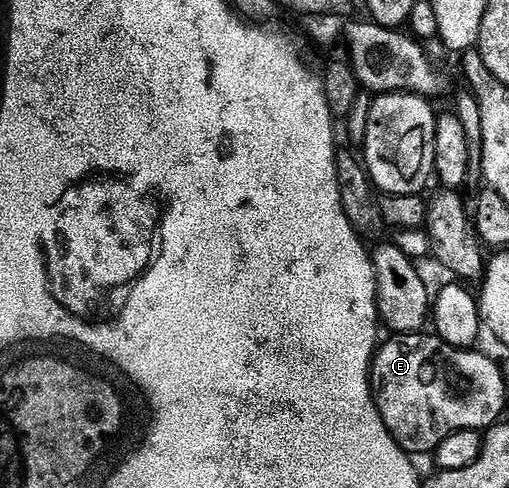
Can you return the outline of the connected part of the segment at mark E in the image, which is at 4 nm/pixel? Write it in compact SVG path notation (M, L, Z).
M428 331L389 336L389 341L386 342L385 345L383 342L383 344L375 350L371 364L370 378L372 397L380 412L381 419L384 420L385 426L392 437L397 439L408 437L406 449L407 452L412 455L415 455L415 453L431 454L442 443L442 439L446 439L452 434L449 425L446 425L446 423L432 421L434 403L442 397L440 393L436 393L436 389L432 387L432 383L426 381L426 361L422 359L422 357L424 357L424 343L429 341L432 336L433 334Z

